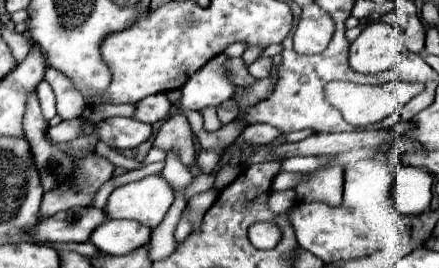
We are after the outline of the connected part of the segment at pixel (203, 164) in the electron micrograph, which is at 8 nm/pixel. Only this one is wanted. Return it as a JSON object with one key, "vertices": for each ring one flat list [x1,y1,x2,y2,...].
{"vertices":[[201,151,197,155,197,167,201,173,210,174,217,167,219,155,215,151]]}

